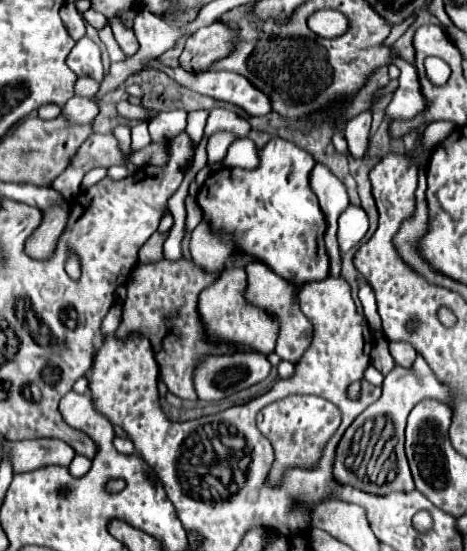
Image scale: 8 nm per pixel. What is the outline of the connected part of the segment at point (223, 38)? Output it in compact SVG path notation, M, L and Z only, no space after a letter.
M219 22L199 28L189 36L185 50L181 54L181 68L189 72L205 72L211 62L223 58L231 50L233 34Z

